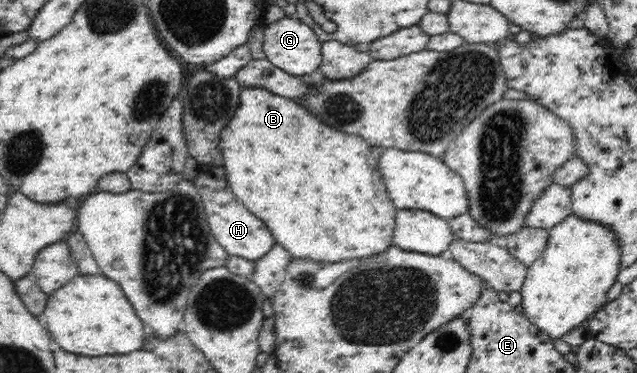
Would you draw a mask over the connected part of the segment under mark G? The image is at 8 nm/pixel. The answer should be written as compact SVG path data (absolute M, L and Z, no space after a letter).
M286 16L269 24L265 29L263 38L264 58L292 76L304 76L322 66L322 43L317 34L307 24L304 24L295 16Z

